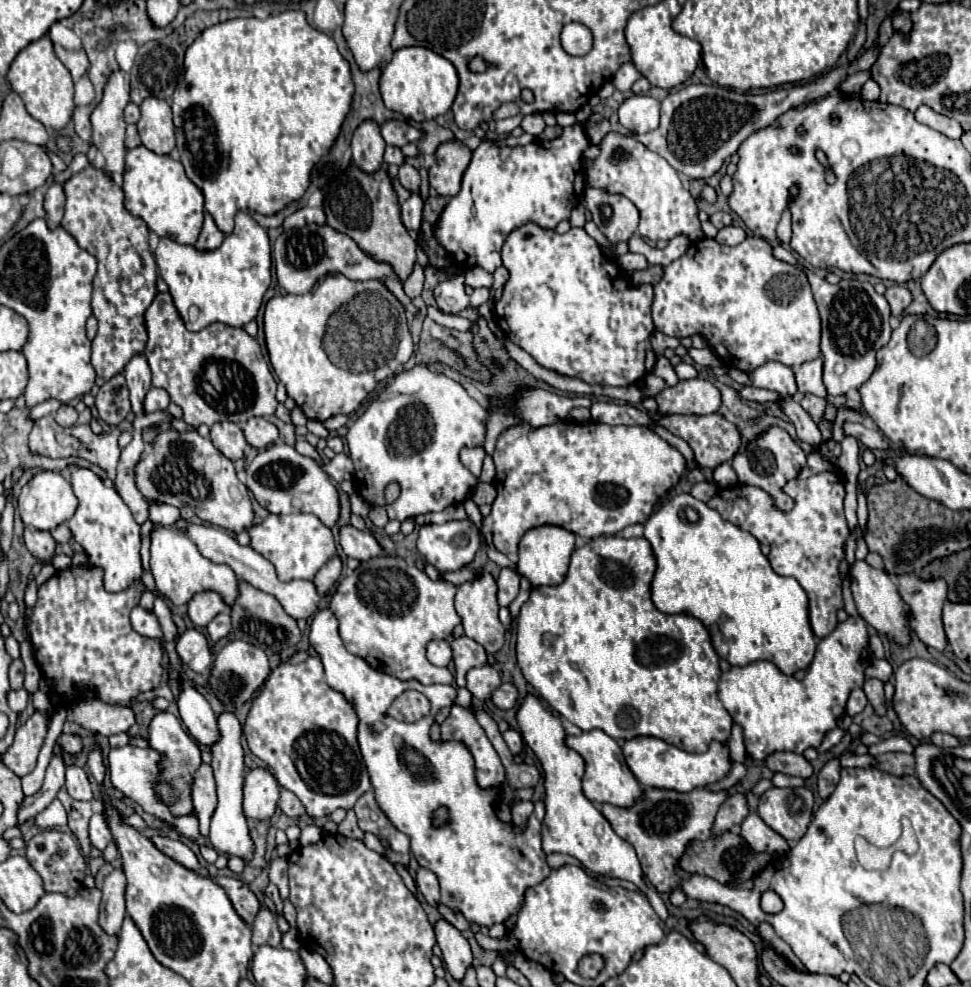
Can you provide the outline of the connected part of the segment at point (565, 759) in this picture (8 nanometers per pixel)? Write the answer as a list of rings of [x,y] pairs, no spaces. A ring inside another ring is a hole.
[[[528,693],[522,699],[516,719],[518,719],[518,727],[524,735],[526,745],[534,751],[544,771],[544,789],[546,789],[546,797],[544,797],[546,815],[542,821],[544,853],[566,853],[566,855],[576,857],[588,871],[632,881],[647,895],[656,914],[665,922],[669,916],[667,906],[660,894],[656,893],[656,890],[651,891],[651,888],[647,886],[634,847],[622,837],[618,837],[614,829],[610,827],[610,823],[606,821],[606,817],[594,807],[592,801],[586,799],[582,791],[582,775],[584,775],[586,763],[582,755],[566,747],[566,731],[562,727],[560,717],[554,715],[540,697],[536,697],[534,693]]]

